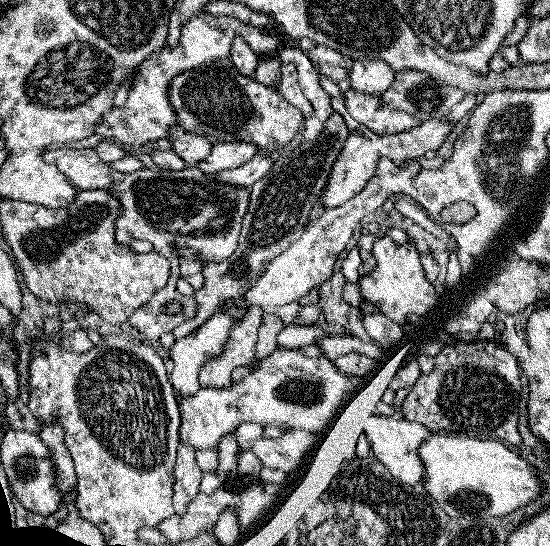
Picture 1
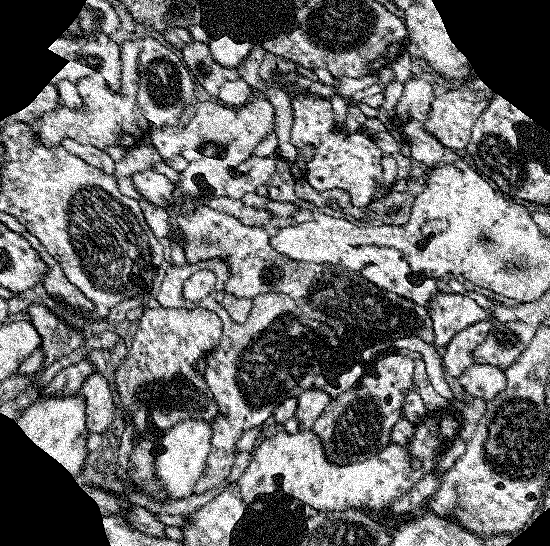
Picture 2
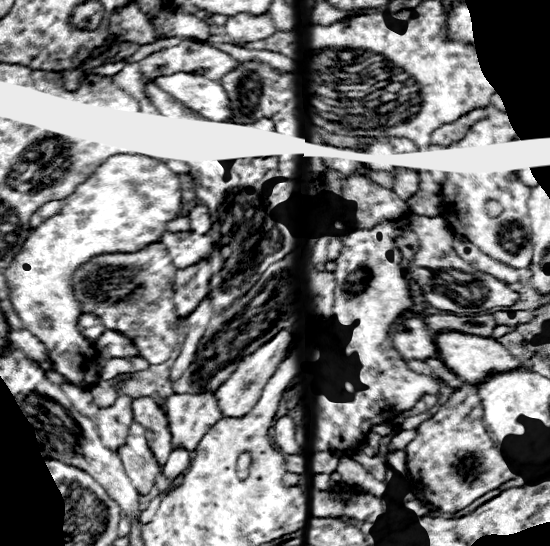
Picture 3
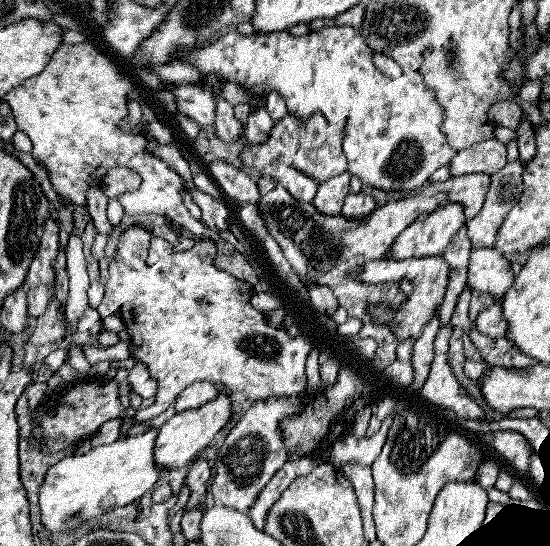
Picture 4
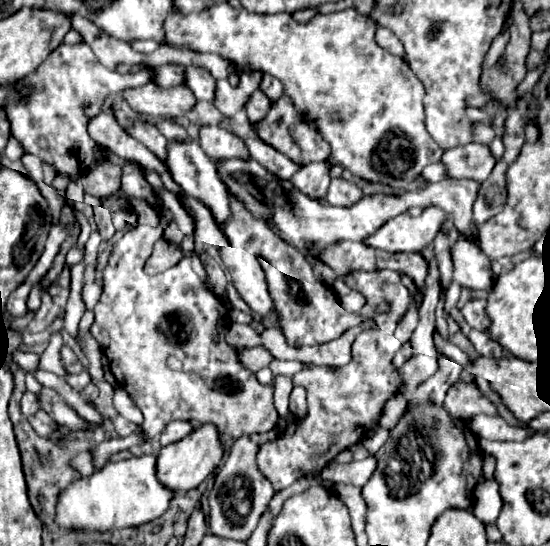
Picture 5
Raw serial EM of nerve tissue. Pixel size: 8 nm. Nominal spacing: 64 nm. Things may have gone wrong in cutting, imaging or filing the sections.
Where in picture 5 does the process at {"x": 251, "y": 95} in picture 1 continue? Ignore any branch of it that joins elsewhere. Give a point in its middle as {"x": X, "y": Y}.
{"x": 284, "y": 130}

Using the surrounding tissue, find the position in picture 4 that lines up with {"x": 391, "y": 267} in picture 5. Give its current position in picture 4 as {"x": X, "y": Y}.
{"x": 396, "y": 283}

